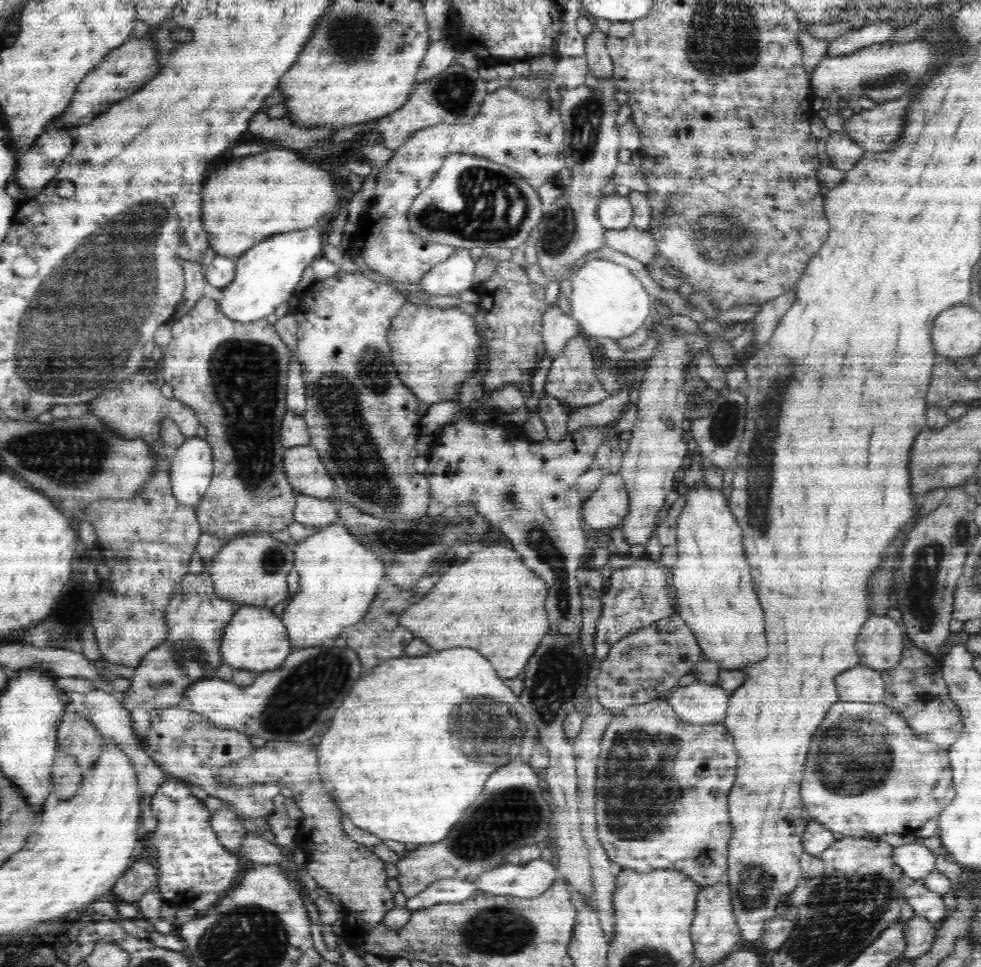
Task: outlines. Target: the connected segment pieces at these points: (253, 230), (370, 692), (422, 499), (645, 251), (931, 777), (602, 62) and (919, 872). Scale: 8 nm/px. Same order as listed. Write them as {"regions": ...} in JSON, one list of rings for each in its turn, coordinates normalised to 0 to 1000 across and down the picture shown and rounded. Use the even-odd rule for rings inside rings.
{"regions":[[[[286,152],[275,153],[275,157],[269,159],[241,163],[230,170],[228,176],[212,182],[206,193],[205,226],[213,245],[213,254],[221,264],[240,268],[269,246],[320,234],[334,221],[343,223],[345,211],[350,210],[352,206],[340,194],[338,184],[330,176],[306,165],[300,157],[302,156]]],[[[461,670],[461,672],[441,673],[433,678],[411,678],[392,683],[387,689],[381,691],[381,695],[378,693],[365,702],[361,711],[357,714],[357,718],[351,722],[349,730],[341,736],[340,743],[337,743],[337,750],[326,761],[327,766],[322,772],[325,782],[324,798],[331,815],[330,821],[338,824],[350,842],[369,858],[385,863],[390,870],[405,869],[412,873],[419,871],[425,874],[449,871],[459,862],[463,852],[471,846],[473,838],[493,817],[495,805],[499,800],[504,800],[510,792],[516,792],[518,788],[524,788],[524,784],[528,784],[528,776],[532,776],[534,757],[540,750],[538,737],[532,734],[532,729],[528,726],[528,719],[524,718],[519,709],[516,709],[515,702],[508,699],[504,689],[491,676],[487,676],[485,672],[479,672],[479,670]],[[463,730],[465,730],[465,747],[459,740]]],[[[348,280],[344,285],[336,287],[323,289],[316,297],[309,302],[303,304],[305,313],[300,323],[302,332],[304,332],[303,350],[303,367],[308,382],[308,393],[311,399],[311,408],[313,414],[312,424],[308,426],[310,434],[313,438],[313,444],[317,455],[315,457],[323,466],[324,473],[328,475],[334,491],[340,495],[341,513],[350,516],[359,523],[367,525],[368,529],[382,534],[389,538],[406,538],[424,539],[432,537],[437,524],[438,502],[432,488],[427,488],[422,483],[422,474],[427,471],[423,464],[424,455],[429,449],[427,446],[425,422],[427,412],[406,391],[406,385],[403,383],[403,377],[399,371],[399,362],[394,347],[398,341],[398,336],[403,325],[406,325],[410,316],[414,314],[414,306],[401,299],[396,293],[385,293],[369,282],[357,282]]],[[[645,234],[634,238],[618,237],[616,250],[622,256],[639,263],[656,273],[665,271],[671,263],[667,245],[661,239]]],[[[856,724],[848,729],[842,745],[828,763],[814,819],[827,847],[836,849],[848,860],[873,867],[879,867],[881,862],[897,867],[899,862],[931,861],[945,848],[954,847],[975,822],[966,775],[934,759],[915,735],[909,735],[899,725]]],[[[608,26],[603,36],[596,39],[596,60],[601,74],[608,82],[623,82],[626,66],[620,53],[620,37],[610,30]]],[[[924,872],[911,876],[909,887],[913,895],[917,896],[922,903],[922,908],[938,910],[944,908],[945,904],[954,902],[955,883],[948,880],[943,874],[938,872]]]]}

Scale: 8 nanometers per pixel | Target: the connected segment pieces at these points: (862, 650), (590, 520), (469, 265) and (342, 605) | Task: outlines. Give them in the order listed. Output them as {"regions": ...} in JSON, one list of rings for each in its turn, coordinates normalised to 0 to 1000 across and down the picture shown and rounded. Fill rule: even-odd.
{"regions":[[[[887,636],[876,656],[873,670],[877,688],[900,694],[918,685],[922,658],[925,658],[919,641]]],[[[632,489],[619,490],[612,503],[592,519],[595,543],[614,548],[632,544],[641,532],[642,514]]],[[[467,257],[453,271],[448,271],[430,285],[429,300],[443,306],[461,306],[484,296],[486,271],[479,266],[478,257]]],[[[345,540],[306,559],[300,565],[299,571],[299,587],[306,595],[306,607],[290,630],[287,644],[292,646],[299,671],[312,672],[318,668],[328,668],[334,660],[341,662],[352,648],[363,645],[373,637],[388,601],[393,597],[393,583],[367,560],[362,552],[357,551],[351,542]]]]}

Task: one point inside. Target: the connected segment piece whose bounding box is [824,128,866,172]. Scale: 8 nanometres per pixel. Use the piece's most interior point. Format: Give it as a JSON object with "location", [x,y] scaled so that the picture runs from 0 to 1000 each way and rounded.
{"location":[859,158]}

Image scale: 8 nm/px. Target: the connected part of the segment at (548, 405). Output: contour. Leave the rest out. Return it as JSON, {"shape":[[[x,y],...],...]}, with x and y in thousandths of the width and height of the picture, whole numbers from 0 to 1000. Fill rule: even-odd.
{"shape":[[[556,405],[551,407],[547,422],[558,443],[558,453],[565,457],[574,456],[580,448],[578,436],[582,425],[575,424],[568,412],[559,410]]]}

